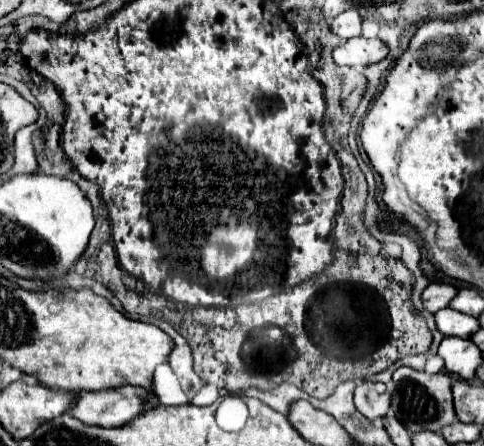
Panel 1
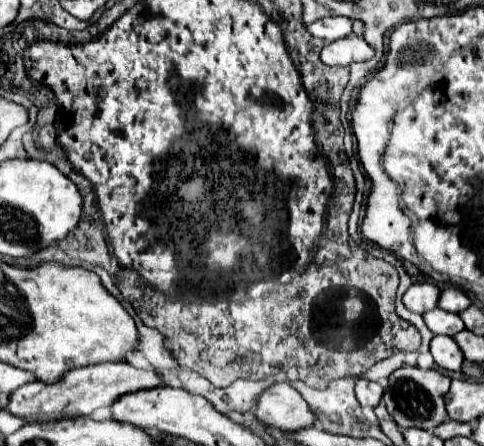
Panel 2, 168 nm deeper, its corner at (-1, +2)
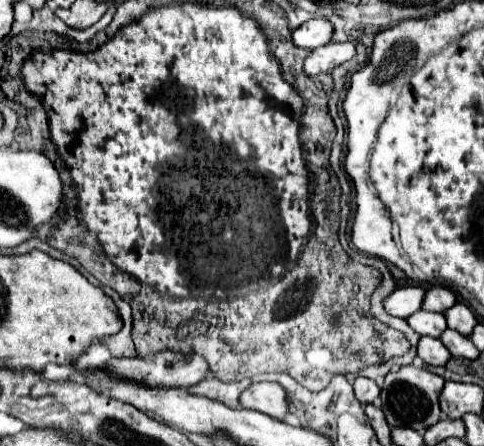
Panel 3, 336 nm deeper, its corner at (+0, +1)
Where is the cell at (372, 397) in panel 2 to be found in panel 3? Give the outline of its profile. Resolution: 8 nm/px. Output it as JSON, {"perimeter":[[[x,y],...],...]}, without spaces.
{"perimeter":[[[357,377],[355,383],[353,383],[353,387],[355,387],[355,397],[363,405],[373,403],[379,397],[379,393],[381,393],[381,389],[375,385],[375,381],[373,379],[367,379],[367,377]]]}

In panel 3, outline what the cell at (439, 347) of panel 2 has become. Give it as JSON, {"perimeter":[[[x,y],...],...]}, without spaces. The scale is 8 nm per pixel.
{"perimeter":[[[421,337],[417,355],[427,365],[447,365],[447,361],[451,359],[451,353],[443,345],[443,341],[441,339],[433,339],[433,337]]]}

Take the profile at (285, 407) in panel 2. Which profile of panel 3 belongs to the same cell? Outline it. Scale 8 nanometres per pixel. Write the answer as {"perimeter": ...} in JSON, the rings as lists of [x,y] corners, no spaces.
{"perimeter":[[[253,383],[241,393],[239,401],[243,409],[253,409],[279,421],[289,413],[287,391],[279,383]]]}

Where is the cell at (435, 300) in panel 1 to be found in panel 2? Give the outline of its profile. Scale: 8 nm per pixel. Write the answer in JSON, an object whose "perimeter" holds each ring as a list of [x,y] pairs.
{"perimeter":[[[422,282],[422,284],[412,284],[404,296],[402,296],[402,302],[408,310],[416,312],[416,314],[424,314],[432,308],[436,308],[438,304],[438,298],[440,298],[440,288],[434,286],[434,284],[428,284],[428,282]]]}

